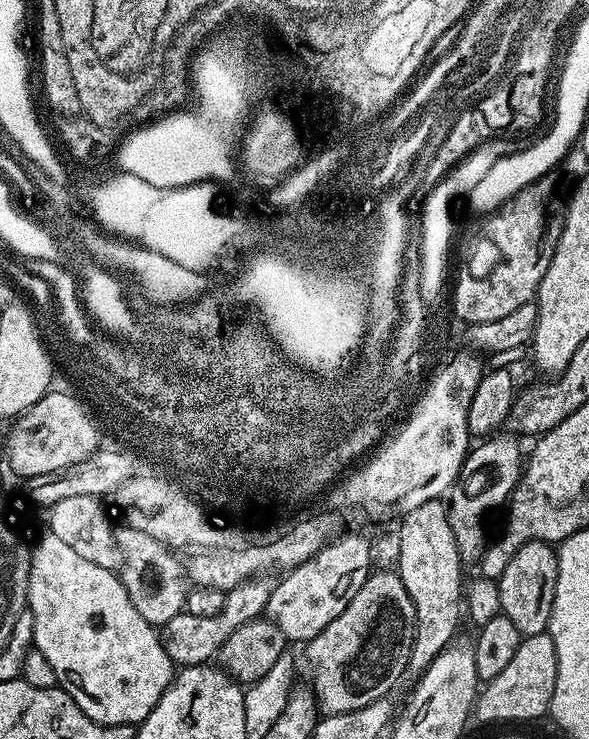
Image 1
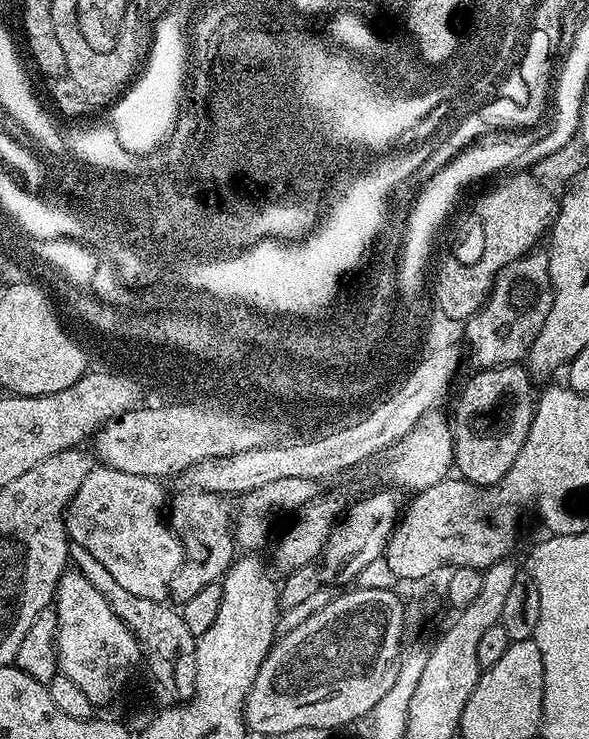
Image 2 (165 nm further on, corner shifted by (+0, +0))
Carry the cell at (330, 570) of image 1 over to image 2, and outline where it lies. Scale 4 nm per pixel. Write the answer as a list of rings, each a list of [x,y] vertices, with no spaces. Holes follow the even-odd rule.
[[[395,491],[372,492],[360,501],[349,503],[345,513],[336,521],[336,529],[324,547],[323,559],[328,560],[328,572],[332,576],[341,576],[344,580],[355,581],[359,573],[370,562],[383,557],[388,548],[388,540],[396,528],[396,522],[402,515],[402,500]]]

